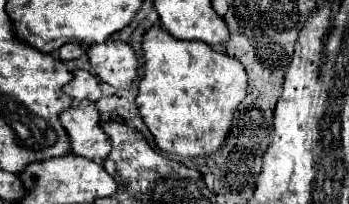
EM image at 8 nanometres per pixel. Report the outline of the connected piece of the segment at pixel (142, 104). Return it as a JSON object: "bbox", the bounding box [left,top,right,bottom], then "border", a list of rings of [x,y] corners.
{"bbox":[136,28,248,158],"border":[[[152,28],[144,34],[142,50],[146,56],[146,72],[140,82],[140,92],[136,104],[140,108],[140,116],[148,130],[152,132],[158,148],[166,154],[194,158],[194,156],[210,156],[224,148],[226,138],[230,136],[232,120],[236,108],[248,96],[248,74],[244,66],[230,58],[224,50],[212,48],[202,42],[182,42],[172,38],[168,32],[160,28]]]}

